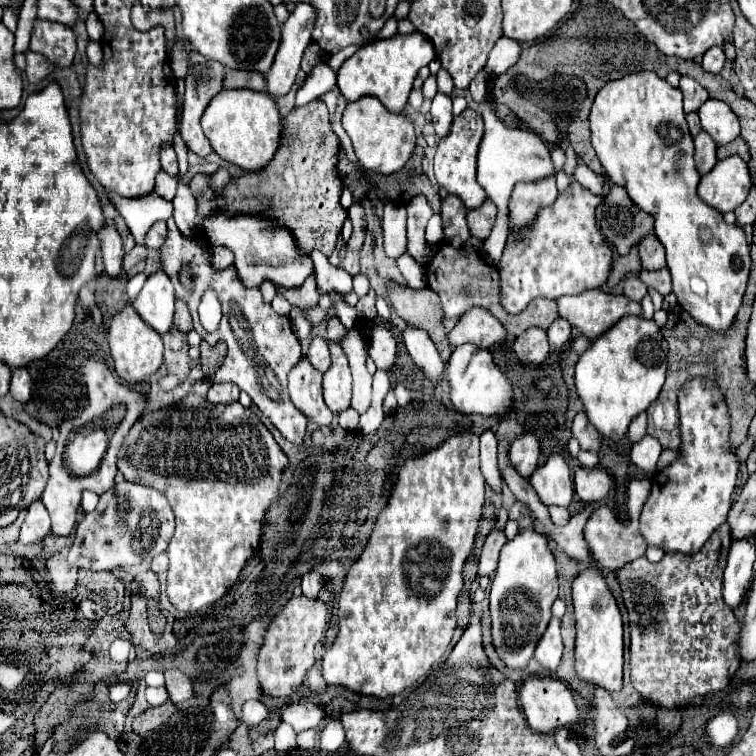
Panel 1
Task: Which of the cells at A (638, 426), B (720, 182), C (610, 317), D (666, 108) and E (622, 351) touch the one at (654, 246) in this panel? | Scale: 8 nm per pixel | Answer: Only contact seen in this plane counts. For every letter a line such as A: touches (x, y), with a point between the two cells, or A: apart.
A: apart
B: apart
C: apart
D: touches (663, 247)
E: apart

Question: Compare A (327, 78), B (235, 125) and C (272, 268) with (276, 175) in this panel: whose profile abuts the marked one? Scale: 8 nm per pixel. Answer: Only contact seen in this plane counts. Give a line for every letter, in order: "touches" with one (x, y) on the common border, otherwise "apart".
A: touches (308, 102)
B: touches (275, 151)
C: touches (248, 214)

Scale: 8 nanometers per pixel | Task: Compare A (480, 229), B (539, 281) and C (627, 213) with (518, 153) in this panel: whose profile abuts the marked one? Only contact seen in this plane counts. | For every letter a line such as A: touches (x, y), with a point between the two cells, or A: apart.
A: touches (495, 218)
B: touches (504, 248)
C: apart

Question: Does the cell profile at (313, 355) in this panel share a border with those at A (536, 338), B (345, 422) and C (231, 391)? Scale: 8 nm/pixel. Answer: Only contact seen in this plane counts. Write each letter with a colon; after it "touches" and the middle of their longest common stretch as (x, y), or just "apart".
A: apart
B: apart
C: apart

